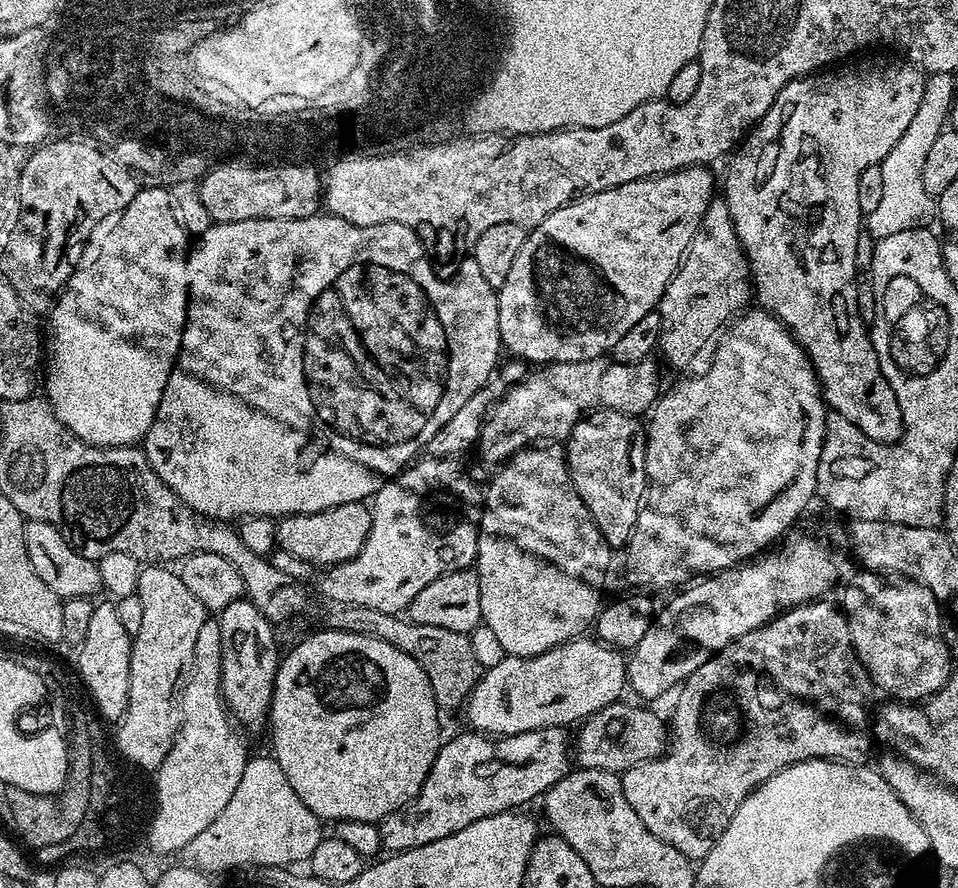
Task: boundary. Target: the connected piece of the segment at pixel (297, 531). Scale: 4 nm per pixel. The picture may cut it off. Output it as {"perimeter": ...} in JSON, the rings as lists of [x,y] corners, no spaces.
{"perimeter":[[[355,500],[321,512],[279,517],[276,524],[276,542],[279,551],[294,554],[294,558],[302,558],[302,562],[310,566],[331,566],[355,558],[370,534],[371,525],[371,507]]]}

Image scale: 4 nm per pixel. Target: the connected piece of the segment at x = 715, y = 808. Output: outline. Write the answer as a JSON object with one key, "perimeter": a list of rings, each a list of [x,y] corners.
{"perimeter":[[[824,603],[799,604],[796,608],[779,613],[769,624],[762,625],[758,630],[750,630],[750,634],[742,634],[742,638],[730,642],[721,652],[714,654],[706,662],[702,662],[702,666],[698,666],[698,670],[688,675],[688,679],[678,689],[680,697],[677,698],[676,709],[672,712],[672,718],[670,717],[670,743],[667,746],[667,753],[656,760],[634,765],[632,769],[627,769],[620,776],[626,802],[630,802],[630,806],[634,806],[635,812],[638,813],[638,818],[646,822],[646,830],[662,838],[662,842],[682,850],[682,854],[686,854],[689,860],[699,862],[706,854],[710,854],[710,850],[716,845],[718,838],[724,833],[744,799],[784,768],[807,760],[835,760],[837,758],[846,764],[864,764],[867,756],[871,754],[872,740],[874,744],[874,728],[870,723],[868,703],[872,700],[874,685],[854,650],[847,616],[837,605],[835,608],[832,604]]]}

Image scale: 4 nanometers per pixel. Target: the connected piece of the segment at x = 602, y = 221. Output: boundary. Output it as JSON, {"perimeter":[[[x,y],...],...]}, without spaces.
{"perimeter":[[[708,166],[695,168],[680,168],[677,172],[667,172],[661,176],[647,176],[634,182],[626,182],[614,186],[610,190],[602,190],[594,194],[579,195],[568,204],[563,204],[554,214],[547,216],[541,224],[536,225],[525,235],[522,242],[522,250],[518,250],[518,258],[514,258],[510,266],[510,274],[506,274],[506,282],[498,290],[496,301],[498,302],[498,330],[500,331],[500,343],[508,348],[513,357],[519,358],[532,366],[545,364],[557,364],[558,362],[582,362],[590,358],[608,356],[611,353],[614,342],[634,326],[634,322],[646,318],[648,312],[653,311],[659,305],[666,286],[680,269],[680,263],[692,244],[694,234],[711,206],[718,192],[718,180],[712,177],[713,169]]]}

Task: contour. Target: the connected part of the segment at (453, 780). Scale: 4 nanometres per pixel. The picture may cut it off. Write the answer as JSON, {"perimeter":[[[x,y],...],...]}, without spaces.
{"perimeter":[[[543,728],[542,730],[530,730],[522,734],[493,739],[493,737],[483,732],[464,730],[461,736],[456,736],[453,740],[445,739],[434,758],[434,766],[430,766],[430,774],[426,774],[426,782],[422,782],[422,790],[418,790],[418,794],[408,803],[407,808],[403,809],[403,811],[392,812],[386,819],[379,821],[380,843],[383,851],[388,854],[395,854],[397,852],[405,852],[411,848],[417,848],[418,846],[426,846],[430,842],[438,842],[438,838],[450,838],[450,834],[458,834],[458,830],[466,830],[466,826],[470,826],[470,822],[478,822],[490,814],[523,809],[525,807],[523,804],[530,803],[535,796],[536,799],[543,797],[544,791],[547,788],[557,784],[570,771],[570,765],[568,765],[568,760],[570,764],[570,736],[568,738],[566,733],[567,731],[564,728]]]}

